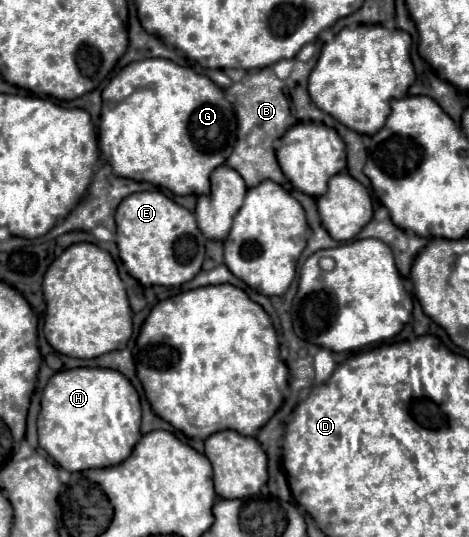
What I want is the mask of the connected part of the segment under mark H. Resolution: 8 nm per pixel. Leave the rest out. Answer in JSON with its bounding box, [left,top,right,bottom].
[38,368,140,472]

